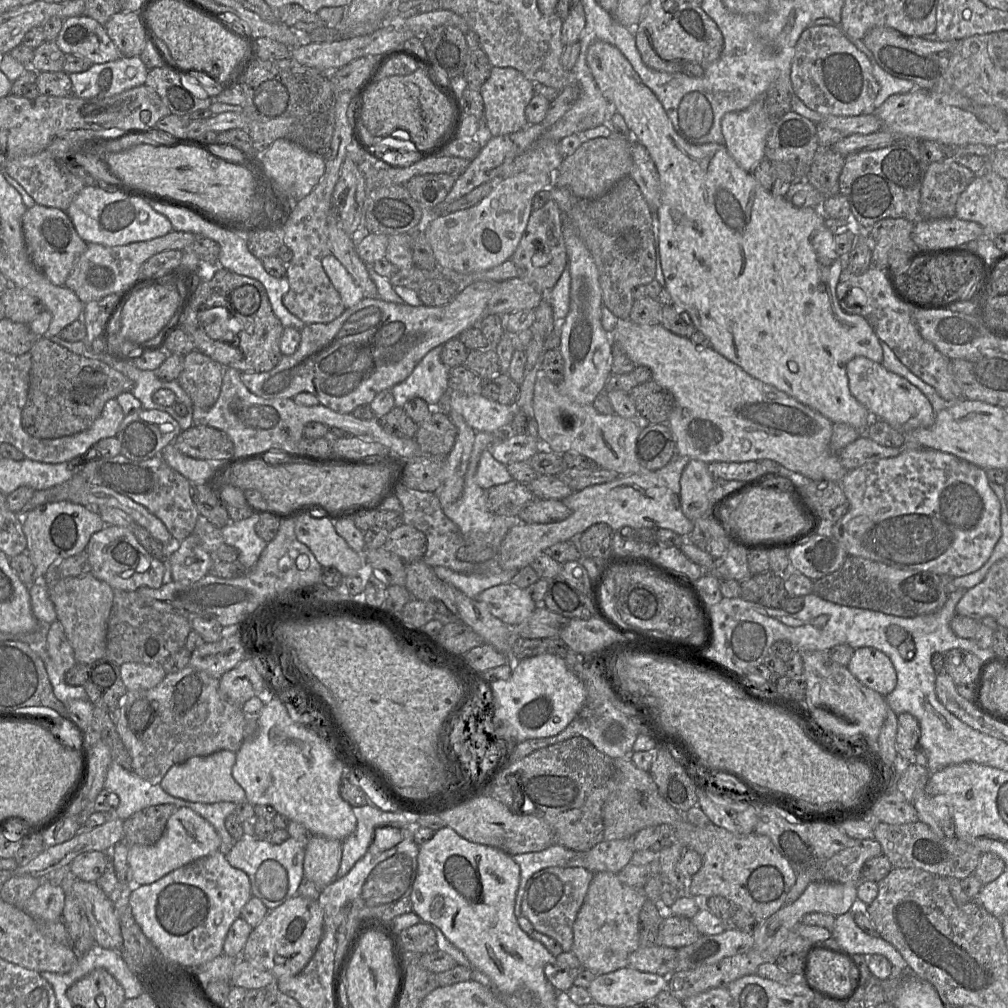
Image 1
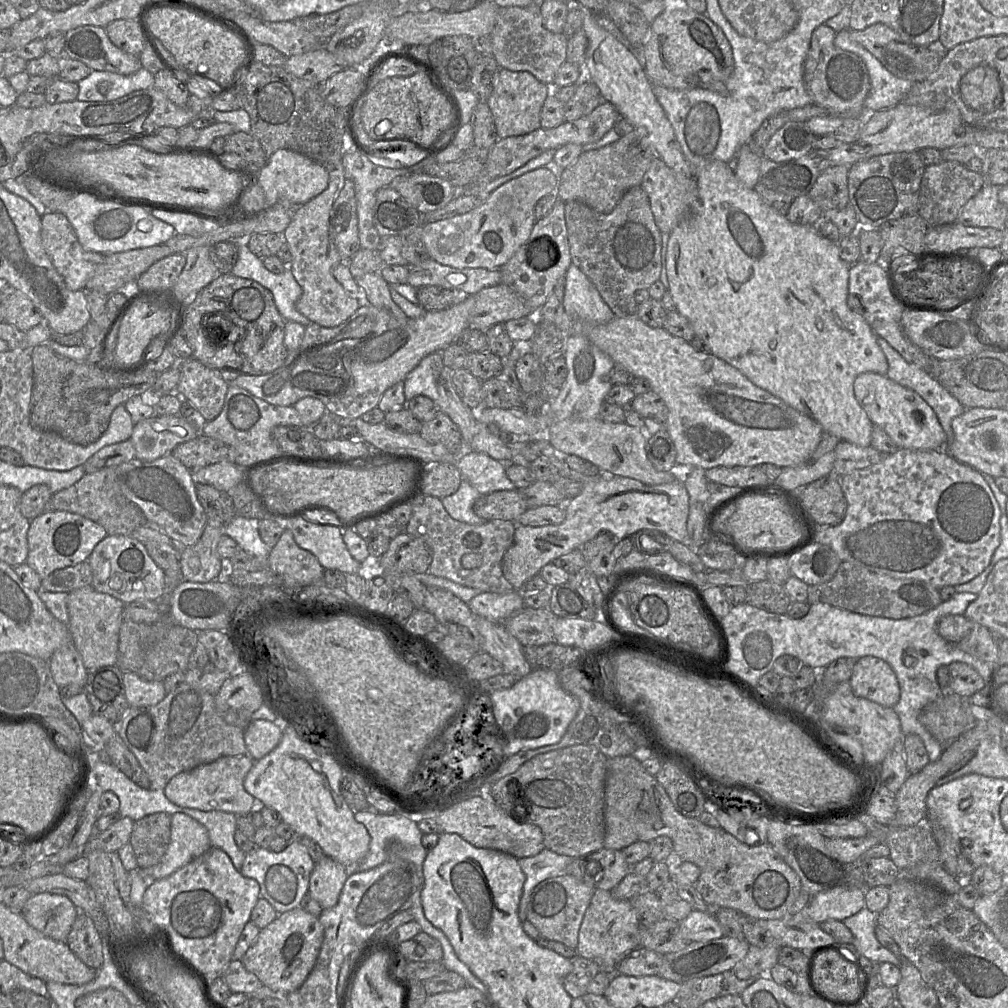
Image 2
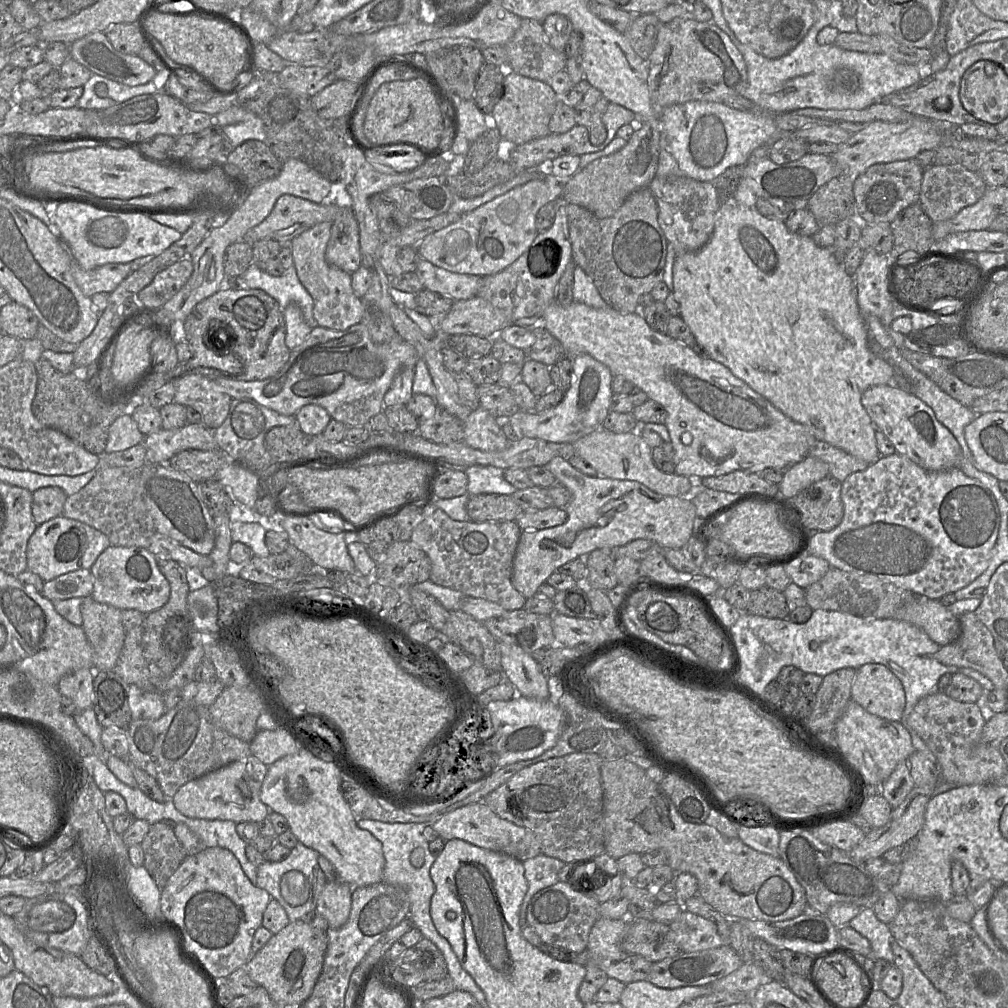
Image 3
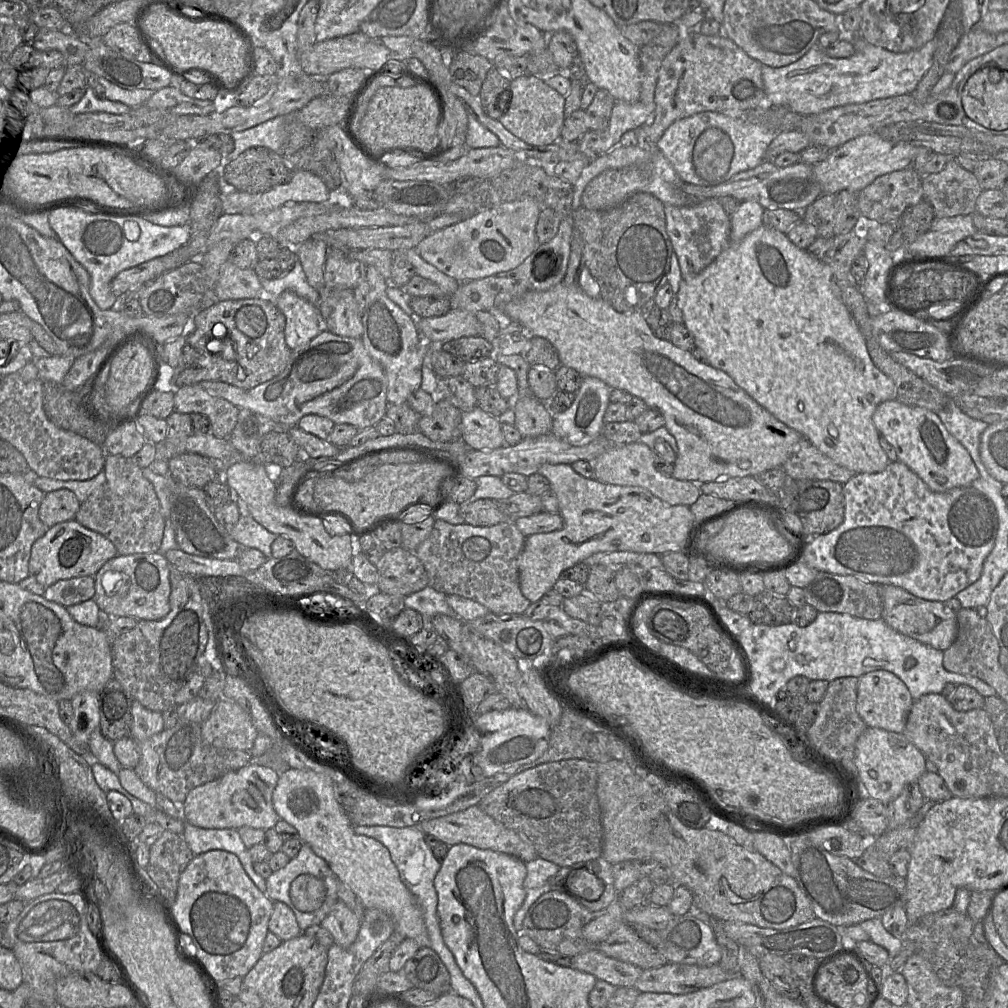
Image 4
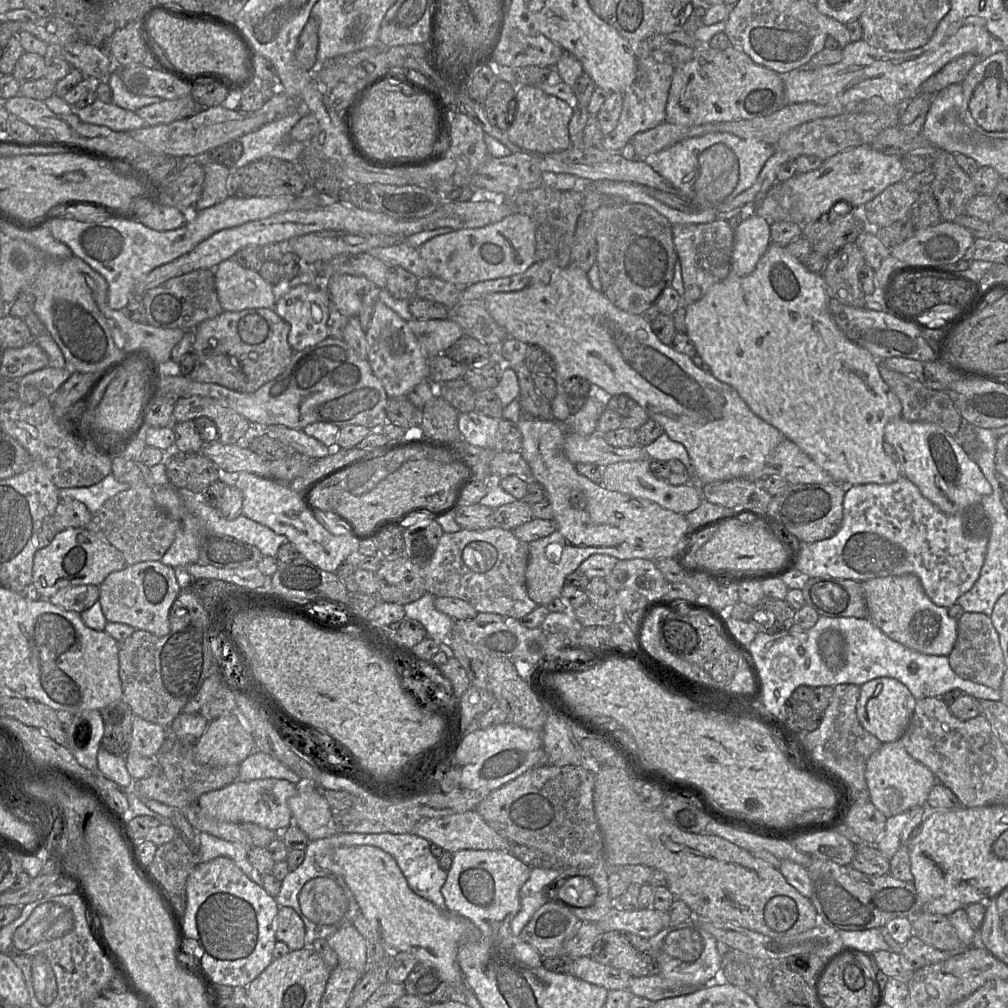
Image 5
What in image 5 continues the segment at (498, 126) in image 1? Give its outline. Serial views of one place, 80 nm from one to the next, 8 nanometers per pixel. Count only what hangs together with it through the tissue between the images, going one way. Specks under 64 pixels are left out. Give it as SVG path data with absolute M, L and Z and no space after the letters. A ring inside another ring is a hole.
M517 84L515 86L516 114L508 126L509 138L521 149L533 154L548 154L562 151L571 145L569 123L573 108L556 96L545 93L538 85Z

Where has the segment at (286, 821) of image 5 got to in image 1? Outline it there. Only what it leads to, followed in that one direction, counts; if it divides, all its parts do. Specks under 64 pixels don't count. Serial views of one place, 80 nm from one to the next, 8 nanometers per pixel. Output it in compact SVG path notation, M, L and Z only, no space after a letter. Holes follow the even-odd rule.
M220 750L208 756L191 757L183 763L173 765L163 777L160 785L167 794L185 801L233 802L236 805L245 803L245 791L232 776L235 761L235 752L229 750Z

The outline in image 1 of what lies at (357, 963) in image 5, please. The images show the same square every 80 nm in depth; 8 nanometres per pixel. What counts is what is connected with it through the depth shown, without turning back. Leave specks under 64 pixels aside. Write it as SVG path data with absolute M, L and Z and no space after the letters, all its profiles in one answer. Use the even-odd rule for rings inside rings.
M312 835L305 847L304 878L321 890L337 878L340 867L342 841Z

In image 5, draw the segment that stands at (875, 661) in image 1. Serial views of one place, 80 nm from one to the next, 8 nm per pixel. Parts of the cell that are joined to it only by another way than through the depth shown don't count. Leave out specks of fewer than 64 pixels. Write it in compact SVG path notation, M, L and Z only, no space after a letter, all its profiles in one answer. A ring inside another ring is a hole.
M890 677L875 678L860 686L860 695L856 704L857 718L862 727L881 743L894 742L906 731L916 702L916 698L908 688L898 680Z

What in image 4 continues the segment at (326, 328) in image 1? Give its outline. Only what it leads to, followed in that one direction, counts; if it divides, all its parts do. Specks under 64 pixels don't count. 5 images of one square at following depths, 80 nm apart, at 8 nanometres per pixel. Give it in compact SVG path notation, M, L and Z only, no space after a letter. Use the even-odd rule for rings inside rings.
M326 329L306 344L292 350L282 372L254 388L244 389L221 381L201 381L197 385L238 408L260 414L285 428L297 426L305 415L315 414L330 419L334 424L350 424L361 430L374 427L385 417L387 407L387 378L380 364L365 349L362 339L336 335Z

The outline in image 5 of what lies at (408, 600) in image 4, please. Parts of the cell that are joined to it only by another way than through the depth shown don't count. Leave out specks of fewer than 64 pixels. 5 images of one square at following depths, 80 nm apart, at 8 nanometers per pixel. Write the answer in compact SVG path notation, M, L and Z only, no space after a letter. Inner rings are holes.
M426 592L420 599L404 605L406 618L420 622L427 632L427 637L447 649L455 620L438 611L434 606L434 599L432 594Z

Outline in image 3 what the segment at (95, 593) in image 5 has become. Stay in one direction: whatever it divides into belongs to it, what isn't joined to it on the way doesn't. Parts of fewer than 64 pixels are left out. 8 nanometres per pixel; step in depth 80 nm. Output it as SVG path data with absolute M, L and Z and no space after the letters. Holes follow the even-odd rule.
M79 569L45 581L42 593L48 600L84 598L92 595L93 575L89 569Z

